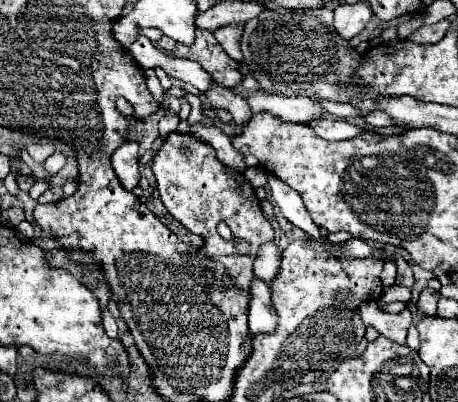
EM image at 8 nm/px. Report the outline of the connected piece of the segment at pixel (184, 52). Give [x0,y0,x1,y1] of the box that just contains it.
[171,29,241,87]

